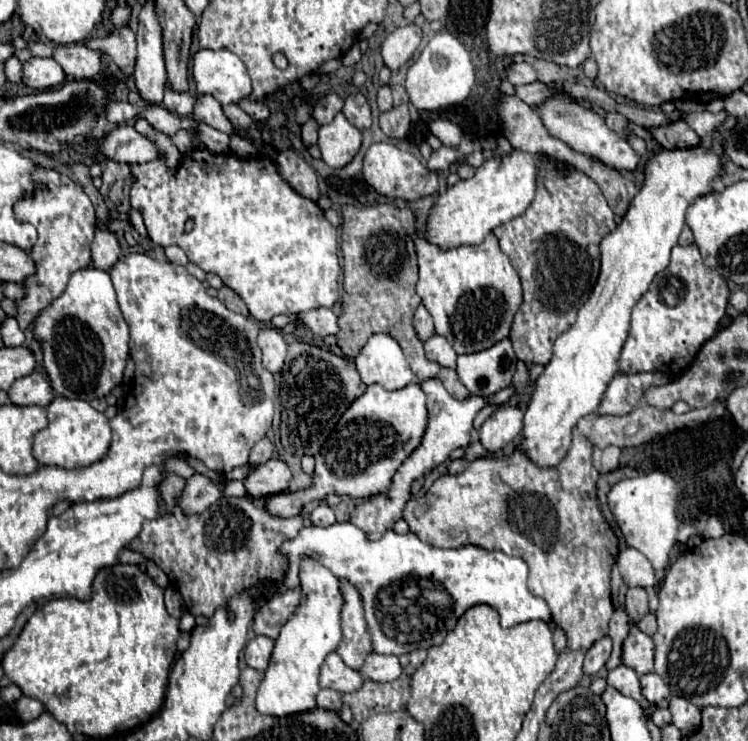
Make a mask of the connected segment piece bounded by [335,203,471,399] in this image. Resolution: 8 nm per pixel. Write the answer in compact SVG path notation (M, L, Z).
M387 203L373 207L343 207L341 251L345 259L345 295L343 311L337 321L339 333L335 335L335 339L343 355L355 359L371 335L387 333L401 345L417 381L423 381L427 377L439 377L451 397L471 397L471 393L465 389L453 369L441 369L439 365L425 359L423 343L415 335L413 313L421 305L421 297L415 293L417 257L411 241L413 223L415 219L409 209L395 209Z

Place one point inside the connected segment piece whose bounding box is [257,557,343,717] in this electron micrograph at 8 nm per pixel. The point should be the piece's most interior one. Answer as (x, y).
(291, 683)

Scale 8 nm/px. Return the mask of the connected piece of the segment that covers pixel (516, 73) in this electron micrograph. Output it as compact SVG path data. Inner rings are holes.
M513 63L507 69L507 81L513 85L527 85L537 81L537 71L527 63Z

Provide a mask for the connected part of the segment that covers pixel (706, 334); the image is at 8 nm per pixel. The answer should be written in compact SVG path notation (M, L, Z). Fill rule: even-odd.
M675 245L667 269L655 275L647 293L635 303L631 315L629 337L621 349L619 369L631 373L683 373L695 359L701 345L717 333L717 325L725 315L729 289L725 279L703 263L697 245Z

